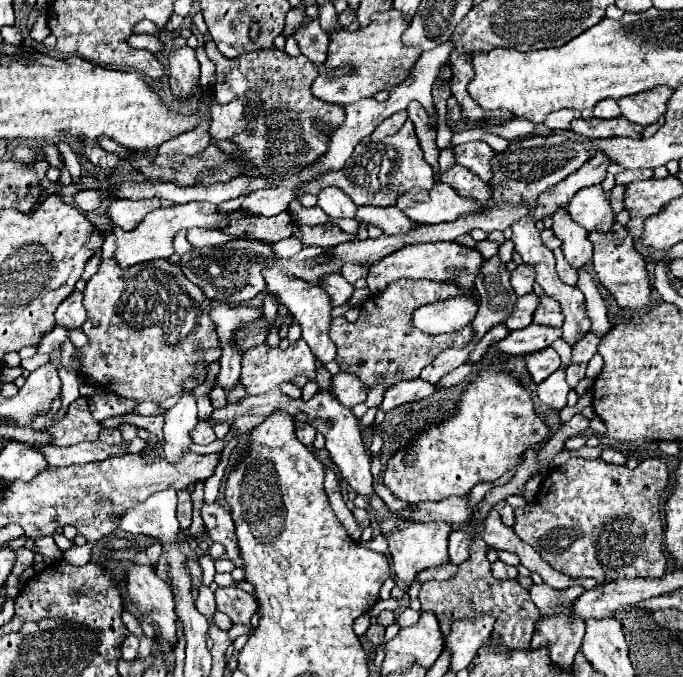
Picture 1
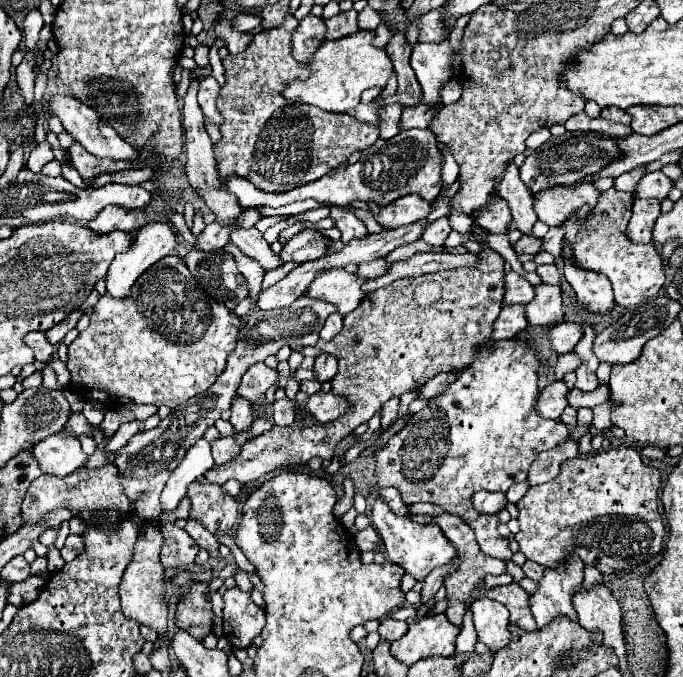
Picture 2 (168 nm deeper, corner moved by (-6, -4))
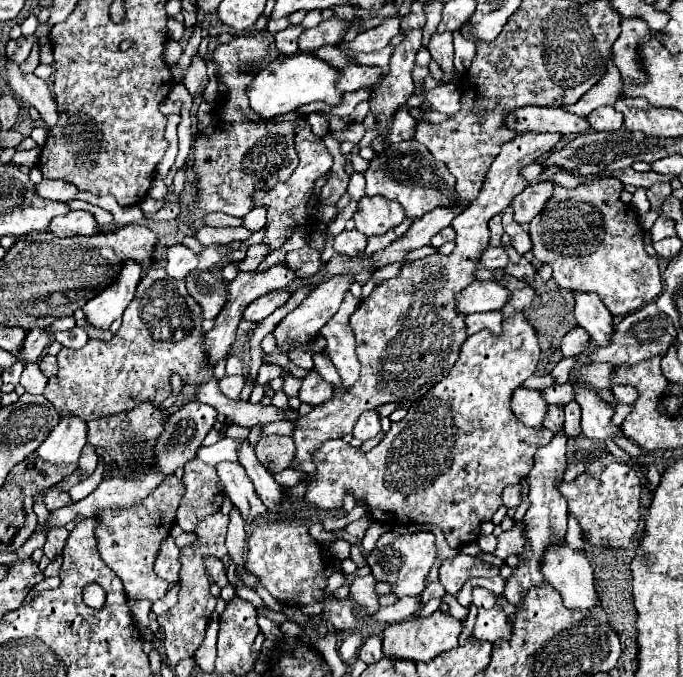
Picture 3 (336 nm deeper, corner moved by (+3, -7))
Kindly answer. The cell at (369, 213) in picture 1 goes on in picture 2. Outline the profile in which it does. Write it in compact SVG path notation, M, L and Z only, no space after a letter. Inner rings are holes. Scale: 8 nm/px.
M440 217L440 219L436 219L436 221L432 221L432 223L428 223L424 227L422 239L428 245L432 245L432 247L442 247L444 245L444 239L446 239L446 235L450 231L452 229L450 229L450 223L448 223L448 217Z

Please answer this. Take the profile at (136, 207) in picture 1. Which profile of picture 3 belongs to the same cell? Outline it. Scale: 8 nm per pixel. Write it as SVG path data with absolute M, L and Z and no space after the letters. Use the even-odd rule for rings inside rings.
M77 210L65 216L57 216L49 222L49 232L53 232L59 238L83 234L83 236L93 236L99 232L99 224L95 222L93 214L85 210Z

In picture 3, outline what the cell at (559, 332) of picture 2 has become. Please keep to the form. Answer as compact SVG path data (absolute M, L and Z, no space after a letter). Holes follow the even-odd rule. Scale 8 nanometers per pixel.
M577 326L565 334L565 338L561 342L561 352L565 356L579 356L589 350L589 340L591 340L589 334Z

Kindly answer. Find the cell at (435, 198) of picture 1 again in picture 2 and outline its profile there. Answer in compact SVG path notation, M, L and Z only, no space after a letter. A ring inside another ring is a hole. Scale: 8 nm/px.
M404 195L396 201L392 201L390 205L386 205L380 211L378 223L390 229L402 227L402 225L410 225L410 223L418 223L422 219L428 217L428 213L432 211L432 203L426 199L420 199L420 195Z

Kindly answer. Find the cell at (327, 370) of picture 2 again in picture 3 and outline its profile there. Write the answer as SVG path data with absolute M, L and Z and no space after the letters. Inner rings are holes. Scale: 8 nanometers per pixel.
M311 370L307 374L307 378L303 378L303 386L301 386L301 392L299 392L301 402L315 408L315 406L327 402L331 396L333 396L331 384L327 384L315 370Z

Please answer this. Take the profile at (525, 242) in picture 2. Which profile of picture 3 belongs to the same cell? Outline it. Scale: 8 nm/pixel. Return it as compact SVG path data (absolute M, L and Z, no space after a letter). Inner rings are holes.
M499 246L499 248L487 248L485 254L481 254L479 258L479 268L485 268L485 270L495 270L495 268L505 268L505 264L509 262L507 258L507 252Z

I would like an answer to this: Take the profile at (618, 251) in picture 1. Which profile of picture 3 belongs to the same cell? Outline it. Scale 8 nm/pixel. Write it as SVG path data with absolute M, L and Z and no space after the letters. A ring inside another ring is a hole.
M617 178L587 180L577 188L563 188L555 184L553 196L545 202L541 214L529 222L529 236L533 240L533 256L553 268L553 278L559 286L571 292L595 292L613 316L625 316L655 300L663 286L657 268L657 258L649 256L643 246L643 228L639 216L629 204L621 202L623 184Z

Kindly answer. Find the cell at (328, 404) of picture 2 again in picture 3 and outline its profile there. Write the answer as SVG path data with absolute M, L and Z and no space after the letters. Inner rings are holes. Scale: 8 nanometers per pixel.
M155 262L141 278L135 298L127 306L123 324L113 340L89 340L81 350L63 348L57 354L59 370L49 378L43 396L55 406L59 416L73 414L89 422L129 410L145 400L163 404L171 396L171 376L177 372L183 384L199 384L199 402L213 406L237 426L253 428L255 424L269 424L275 420L297 420L299 414L295 410L277 410L275 406L241 400L235 402L221 394L217 378L211 376L213 366L205 356L205 330L201 322L201 306L189 296L185 282L169 278L163 266Z

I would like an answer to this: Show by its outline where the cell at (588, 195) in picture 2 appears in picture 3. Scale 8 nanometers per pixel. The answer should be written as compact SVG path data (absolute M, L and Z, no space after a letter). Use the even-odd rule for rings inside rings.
M541 182L541 184L529 184L521 194L517 194L511 202L513 208L513 220L519 224L531 222L541 208L545 206L545 202L551 198L551 190L553 190L553 182Z

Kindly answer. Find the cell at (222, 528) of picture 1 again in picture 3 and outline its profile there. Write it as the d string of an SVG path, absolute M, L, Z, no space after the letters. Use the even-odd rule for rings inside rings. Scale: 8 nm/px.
M199 458L189 460L183 482L187 492L177 510L177 524L185 532L193 532L201 518L221 510L225 492L221 490L221 480L217 478L215 466L209 466Z

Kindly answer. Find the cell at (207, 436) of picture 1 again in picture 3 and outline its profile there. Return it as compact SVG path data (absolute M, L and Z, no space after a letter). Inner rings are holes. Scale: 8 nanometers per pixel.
M239 462L217 464L217 474L221 478L225 494L231 498L245 522L257 522L267 512L265 504L257 498L249 476L245 474L245 468Z

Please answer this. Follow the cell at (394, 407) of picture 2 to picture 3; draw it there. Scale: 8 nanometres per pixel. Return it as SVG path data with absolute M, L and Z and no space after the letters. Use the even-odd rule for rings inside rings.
M375 410L365 412L357 420L357 424L353 428L353 436L359 438L359 440L363 440L363 442L369 440L369 438L373 438L373 436L377 436L379 432L381 432L381 424L379 424L379 414Z

